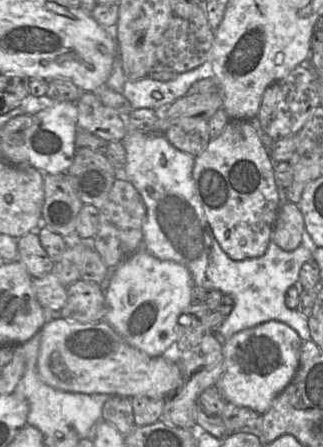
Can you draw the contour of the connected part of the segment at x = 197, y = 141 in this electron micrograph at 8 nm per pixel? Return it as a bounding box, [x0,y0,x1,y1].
[164,117,208,156]

